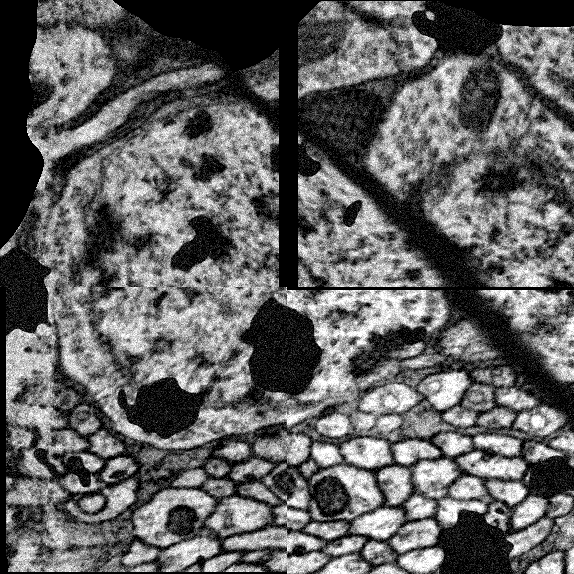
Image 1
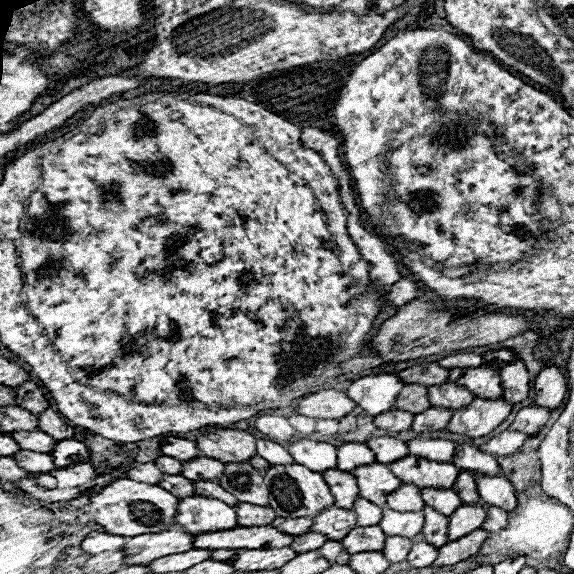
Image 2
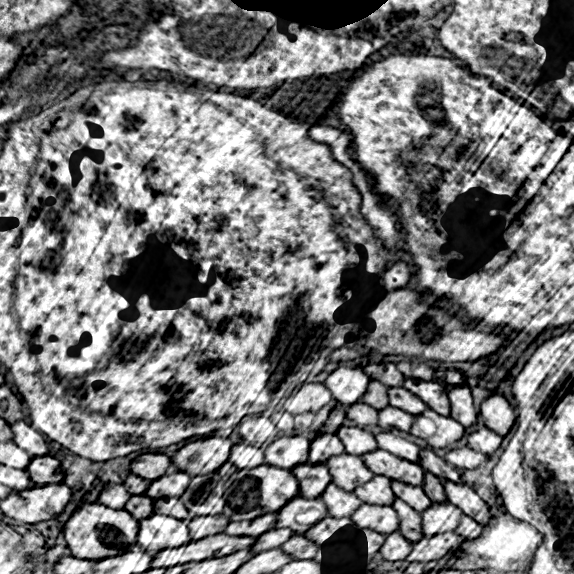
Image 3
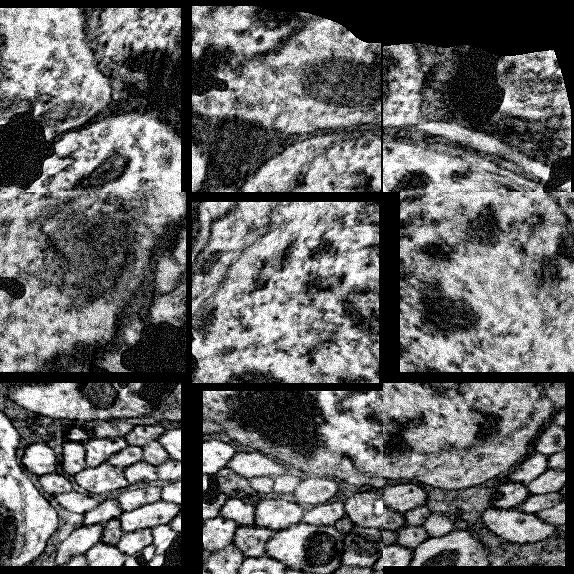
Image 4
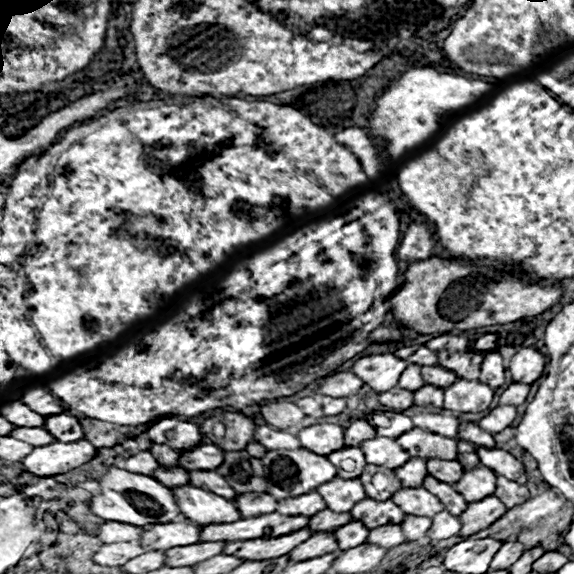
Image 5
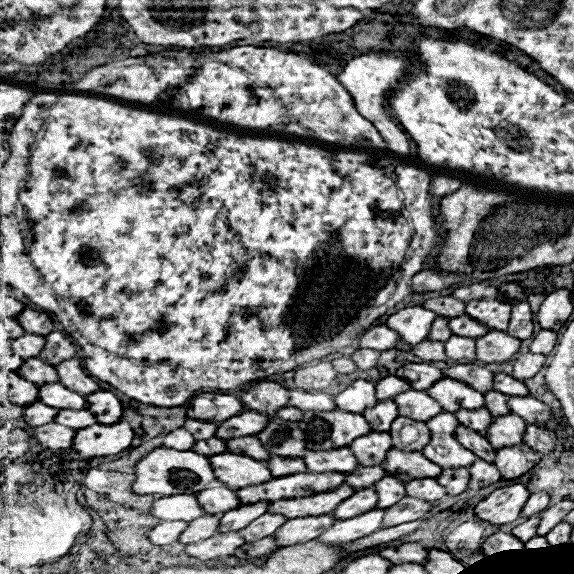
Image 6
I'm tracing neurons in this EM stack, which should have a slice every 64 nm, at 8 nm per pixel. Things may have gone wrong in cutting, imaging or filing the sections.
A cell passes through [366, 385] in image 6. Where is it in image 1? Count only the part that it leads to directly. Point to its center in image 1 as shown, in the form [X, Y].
[371, 453]

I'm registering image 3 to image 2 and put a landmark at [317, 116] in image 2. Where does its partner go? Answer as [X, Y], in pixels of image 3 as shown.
[317, 118]

